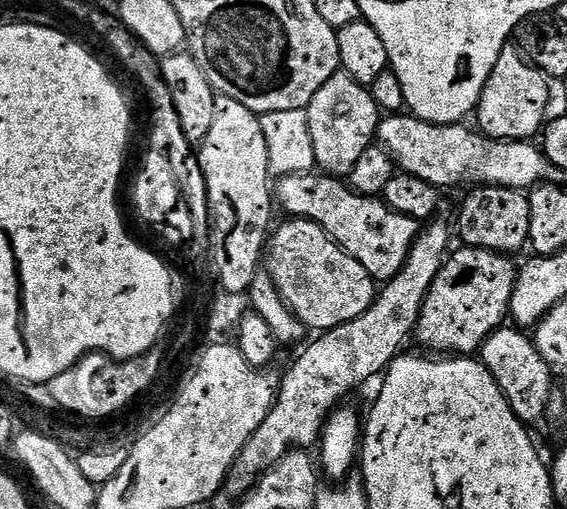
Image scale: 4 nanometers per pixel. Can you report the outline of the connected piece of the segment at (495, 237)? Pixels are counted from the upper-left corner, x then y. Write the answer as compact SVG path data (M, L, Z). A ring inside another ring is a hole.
M477 186L464 199L460 207L460 235L463 246L481 247L487 251L499 251L511 256L512 251L520 251L529 246L530 201L522 191L513 187Z

